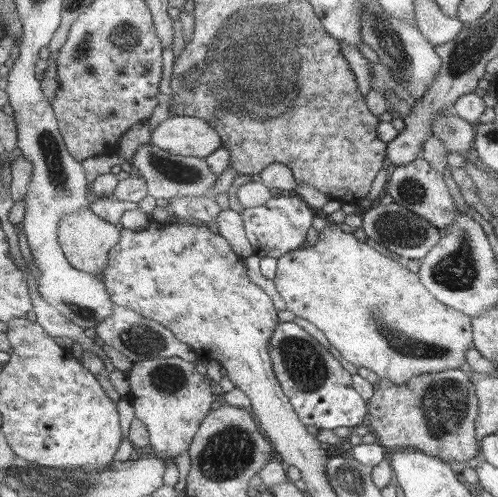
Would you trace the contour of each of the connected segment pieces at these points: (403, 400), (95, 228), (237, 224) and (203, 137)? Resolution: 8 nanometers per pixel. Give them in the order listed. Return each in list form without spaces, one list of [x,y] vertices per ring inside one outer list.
[[[463,370],[421,374],[403,385],[382,379],[381,386],[368,402],[368,409],[367,419],[381,444],[394,450],[409,446],[443,461],[460,462],[462,466],[457,471],[467,466],[467,461],[482,450],[477,440],[477,387],[471,381],[471,376]]]
[[[90,207],[65,215],[59,229],[60,244],[73,267],[88,272],[103,272],[109,265],[111,249],[119,244],[122,227],[105,221]]]
[[[230,208],[221,210],[221,214],[217,216],[216,223],[218,224],[218,233],[231,243],[233,250],[241,257],[248,259],[255,255],[255,248],[251,244],[246,226],[243,220],[243,215],[240,212],[235,212]]]
[[[193,116],[169,117],[155,128],[152,143],[173,154],[205,159],[221,148],[221,135],[204,119]]]

